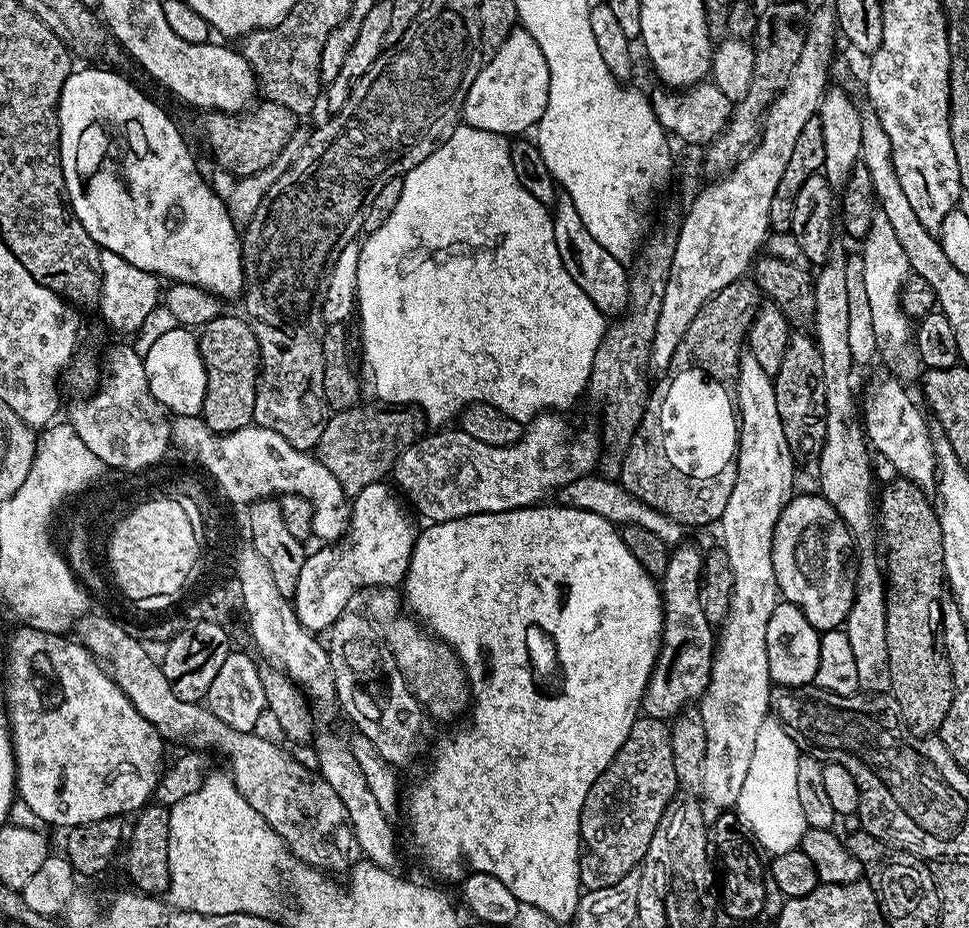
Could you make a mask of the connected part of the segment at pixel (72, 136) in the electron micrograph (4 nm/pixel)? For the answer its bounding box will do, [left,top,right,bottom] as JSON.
[58,66,244,298]

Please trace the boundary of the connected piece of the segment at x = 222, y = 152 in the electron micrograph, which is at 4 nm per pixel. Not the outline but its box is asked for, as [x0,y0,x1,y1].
[204,102,298,178]

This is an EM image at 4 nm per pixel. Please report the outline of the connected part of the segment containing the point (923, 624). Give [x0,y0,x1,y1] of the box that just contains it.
[878,478,952,738]

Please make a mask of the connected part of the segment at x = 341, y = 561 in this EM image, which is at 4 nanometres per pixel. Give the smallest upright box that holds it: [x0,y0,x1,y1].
[294,482,418,633]

